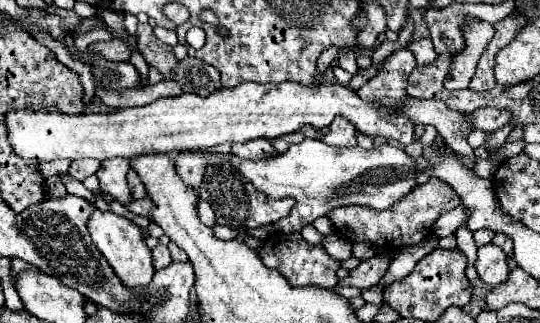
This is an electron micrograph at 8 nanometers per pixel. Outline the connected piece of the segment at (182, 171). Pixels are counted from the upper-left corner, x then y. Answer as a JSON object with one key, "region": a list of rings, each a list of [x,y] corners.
{"region":[[[185,150],[175,156],[175,170],[185,184],[189,184],[191,188],[197,190],[205,176],[205,160],[203,160],[201,152]]]}

